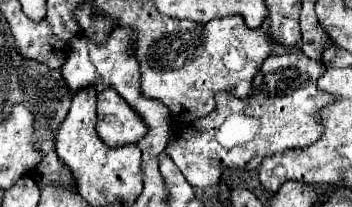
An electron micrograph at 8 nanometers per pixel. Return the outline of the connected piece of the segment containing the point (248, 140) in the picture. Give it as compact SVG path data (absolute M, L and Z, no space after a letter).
M304 52L268 56L252 80L252 94L248 98L236 98L226 92L218 92L214 112L190 124L180 126L174 132L172 140L168 142L166 154L176 162L176 166L180 168L180 172L192 186L208 188L208 186L216 186L226 170L236 170L236 168L256 170L262 164L264 156L272 156L284 150L296 150L296 148L314 144L324 132L322 124L316 120L316 112L324 108L328 102L332 102L328 94L324 92L318 94L318 88L314 84L324 74L324 70L326 66L322 62L316 62L304 56Z

